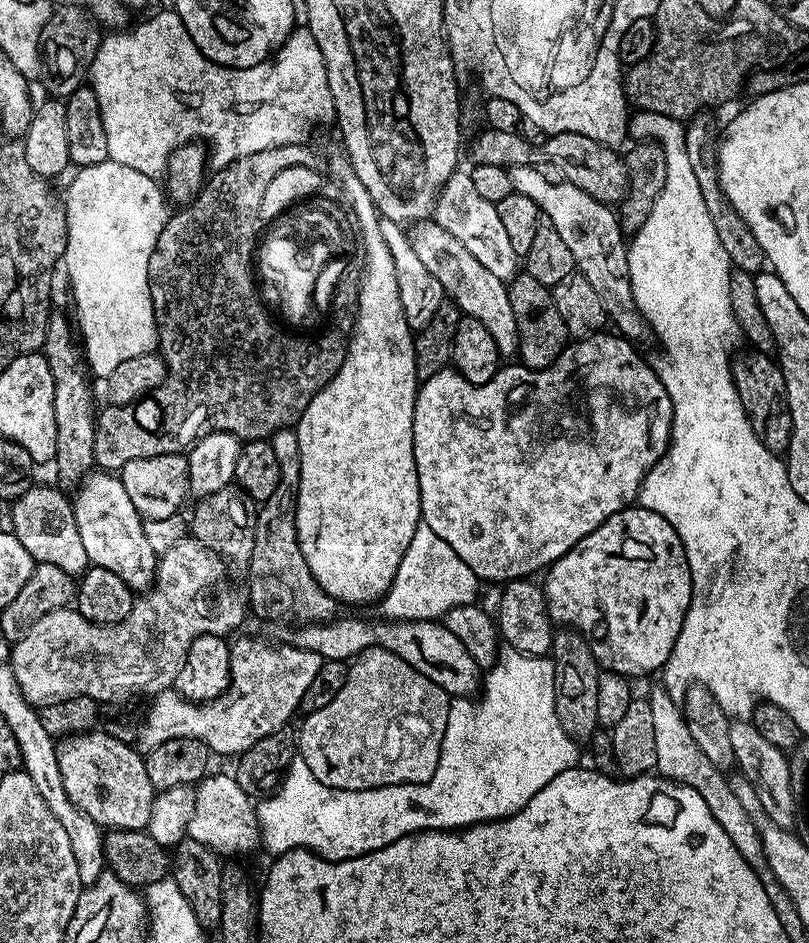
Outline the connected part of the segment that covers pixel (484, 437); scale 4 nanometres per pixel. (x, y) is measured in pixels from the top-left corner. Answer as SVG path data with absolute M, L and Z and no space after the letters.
M597 334L589 336L586 340L578 340L569 343L567 348L562 350L560 357L549 366L549 368L526 368L519 362L512 362L509 366L501 367L499 372L494 374L494 378L490 378L490 382L485 384L472 384L466 378L462 378L459 372L455 370L445 370L434 374L429 380L423 381L419 385L416 393L416 405L414 406L414 462L418 470L418 490L420 491L420 515L426 526L430 526L439 538L447 543L454 550L458 557L470 566L470 570L474 572L480 582L507 582L510 580L523 580L531 577L531 572L543 573L558 558L566 555L574 545L582 538L586 538L586 534L590 534L594 530L598 530L598 526L602 526L602 522L606 522L614 514L618 514L623 508L629 507L640 495L640 483L644 480L644 476L652 469L660 459L664 457L664 453L668 450L668 442L672 439L672 403L666 394L666 390L662 386L657 369L652 369L638 353L635 352L633 341L624 339L619 334Z

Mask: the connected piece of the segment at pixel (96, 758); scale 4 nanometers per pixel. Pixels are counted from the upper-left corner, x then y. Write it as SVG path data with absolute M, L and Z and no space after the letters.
M102 730L77 732L65 736L57 743L58 770L62 770L62 786L66 786L66 794L70 802L78 810L82 810L101 829L111 830L144 830L152 817L152 804L156 800L157 789L150 782L150 774L146 774L144 756L133 745L122 742Z

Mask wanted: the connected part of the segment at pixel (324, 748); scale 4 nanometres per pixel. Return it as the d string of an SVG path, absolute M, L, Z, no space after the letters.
M367 648L351 661L346 682L334 694L334 702L303 717L304 725L298 731L299 759L310 766L310 774L322 786L338 790L367 790L394 780L424 780L432 772L437 743L446 734L449 703L448 692L430 682L426 674L418 674L410 662L402 662L398 654L385 648Z

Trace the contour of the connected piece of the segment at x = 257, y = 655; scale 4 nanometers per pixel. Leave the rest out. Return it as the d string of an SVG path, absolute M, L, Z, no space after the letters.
M232 640L230 644L230 682L228 689L218 698L203 702L193 702L184 699L175 690L157 692L151 697L146 708L144 725L140 728L138 748L141 753L153 752L162 742L170 738L194 738L202 741L209 753L220 756L239 757L241 752L250 750L258 738L266 738L266 734L274 734L289 722L292 715L297 715L302 694L314 682L314 674L318 674L322 661L318 654L307 652L301 648L280 644L267 644L264 640Z

